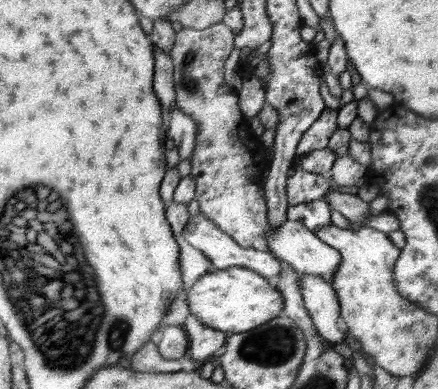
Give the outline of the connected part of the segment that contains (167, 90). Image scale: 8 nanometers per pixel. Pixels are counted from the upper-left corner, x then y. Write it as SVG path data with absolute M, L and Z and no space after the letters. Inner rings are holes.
M156 51L156 71L154 71L154 93L162 101L162 111L170 111L175 103L175 89L173 85L173 61L164 51Z

